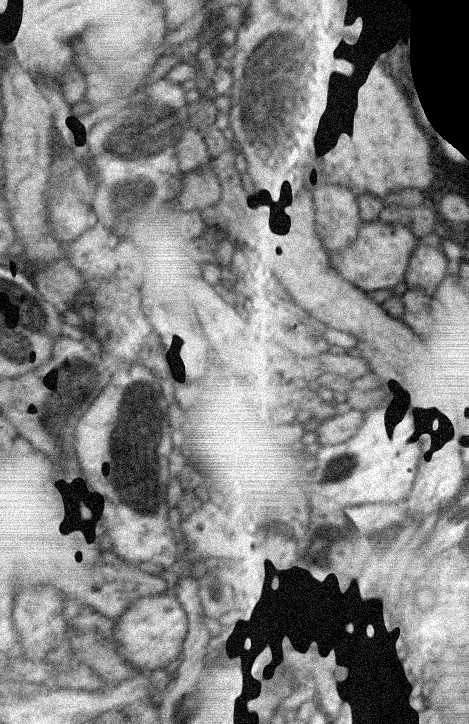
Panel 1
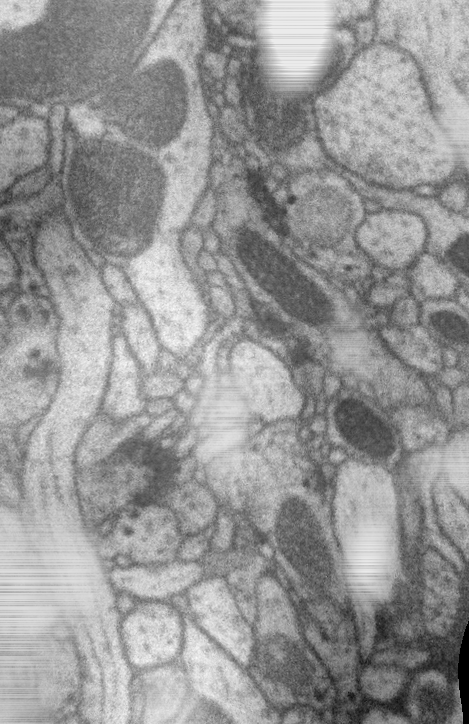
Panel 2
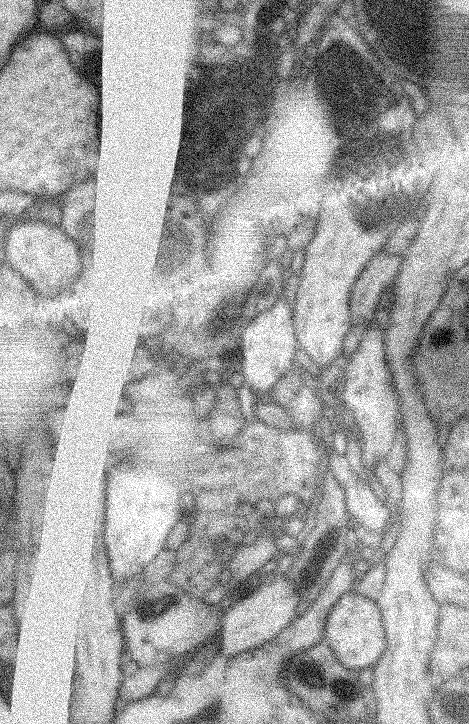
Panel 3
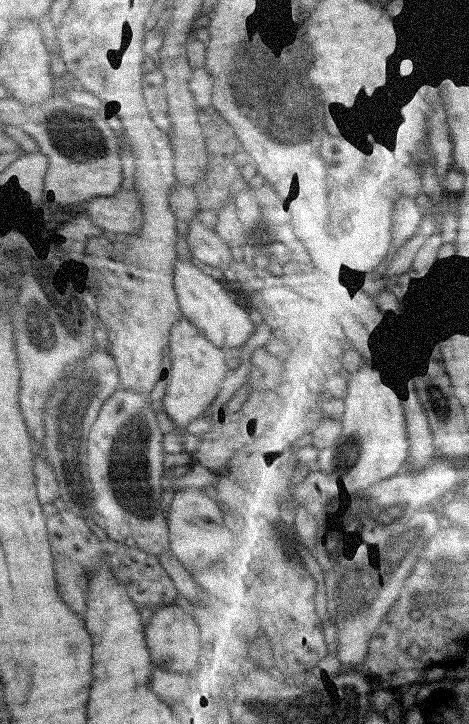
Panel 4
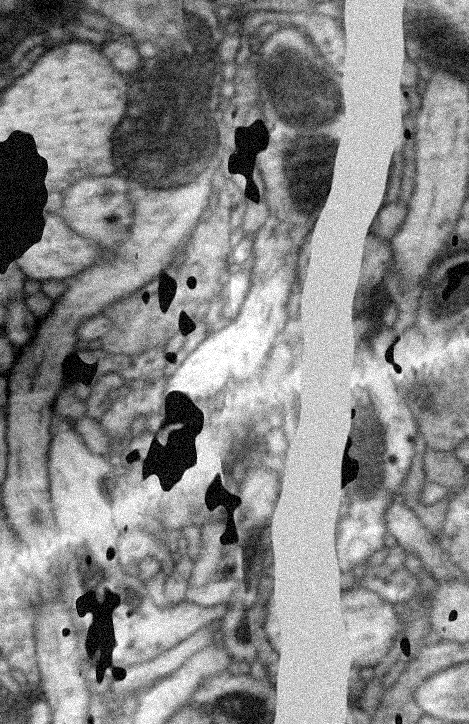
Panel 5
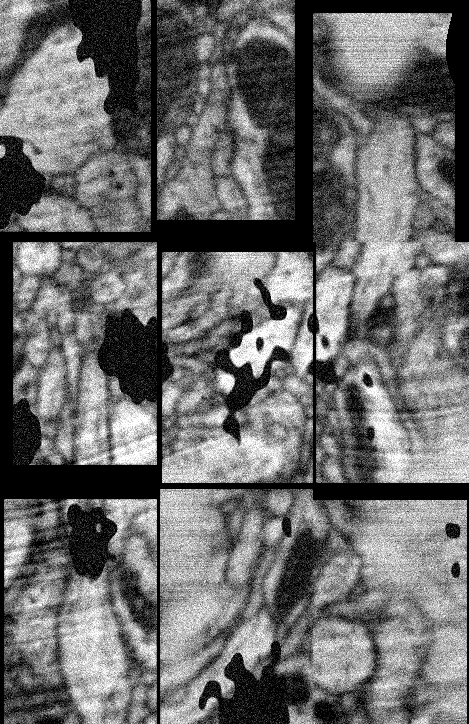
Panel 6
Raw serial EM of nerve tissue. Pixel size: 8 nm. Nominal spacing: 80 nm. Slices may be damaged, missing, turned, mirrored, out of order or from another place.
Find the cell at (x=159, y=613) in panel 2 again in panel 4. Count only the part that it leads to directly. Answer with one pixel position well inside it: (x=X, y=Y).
(x=171, y=636)

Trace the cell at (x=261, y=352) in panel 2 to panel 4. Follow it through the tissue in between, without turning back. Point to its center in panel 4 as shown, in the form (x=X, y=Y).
(x=200, y=297)

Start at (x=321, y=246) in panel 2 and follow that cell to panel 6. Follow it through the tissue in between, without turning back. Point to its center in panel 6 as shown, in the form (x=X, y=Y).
(x=105, y=184)

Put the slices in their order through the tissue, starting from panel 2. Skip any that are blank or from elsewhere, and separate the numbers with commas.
2, 3, 6, 5, 1, 4

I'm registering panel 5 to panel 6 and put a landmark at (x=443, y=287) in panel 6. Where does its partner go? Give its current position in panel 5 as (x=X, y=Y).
(x=432, y=279)

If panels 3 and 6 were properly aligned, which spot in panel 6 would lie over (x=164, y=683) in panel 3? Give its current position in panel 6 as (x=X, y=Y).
(x=181, y=684)

